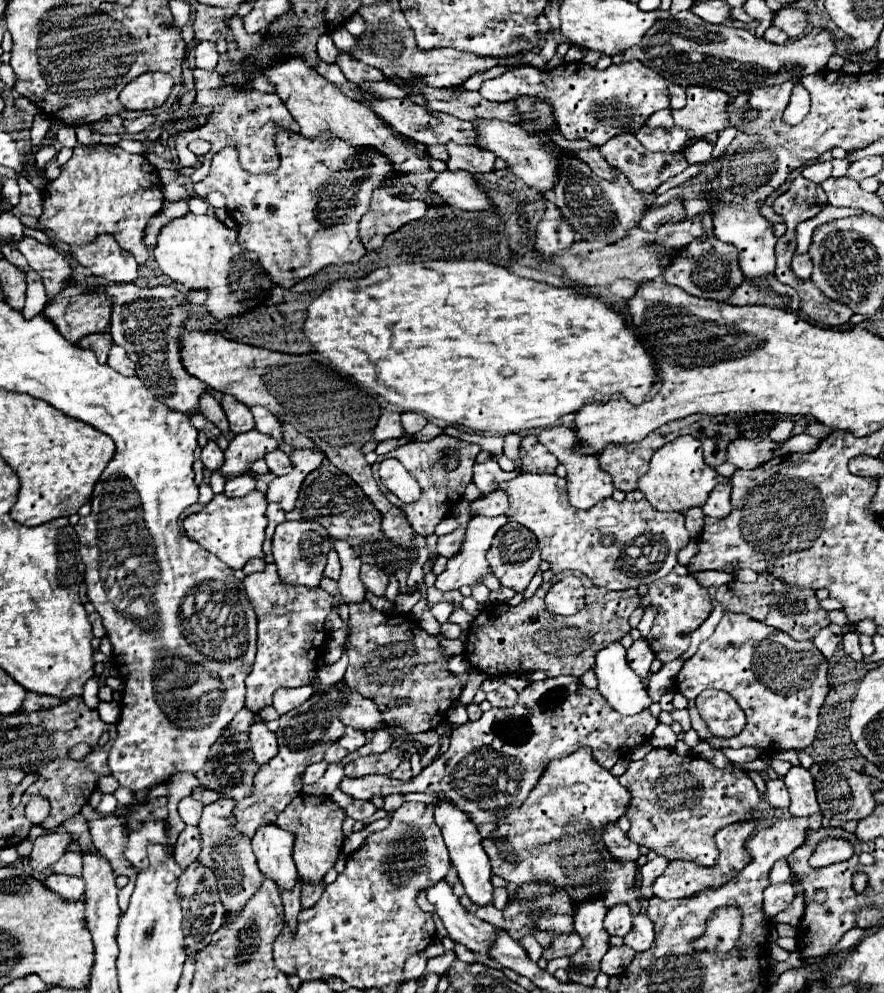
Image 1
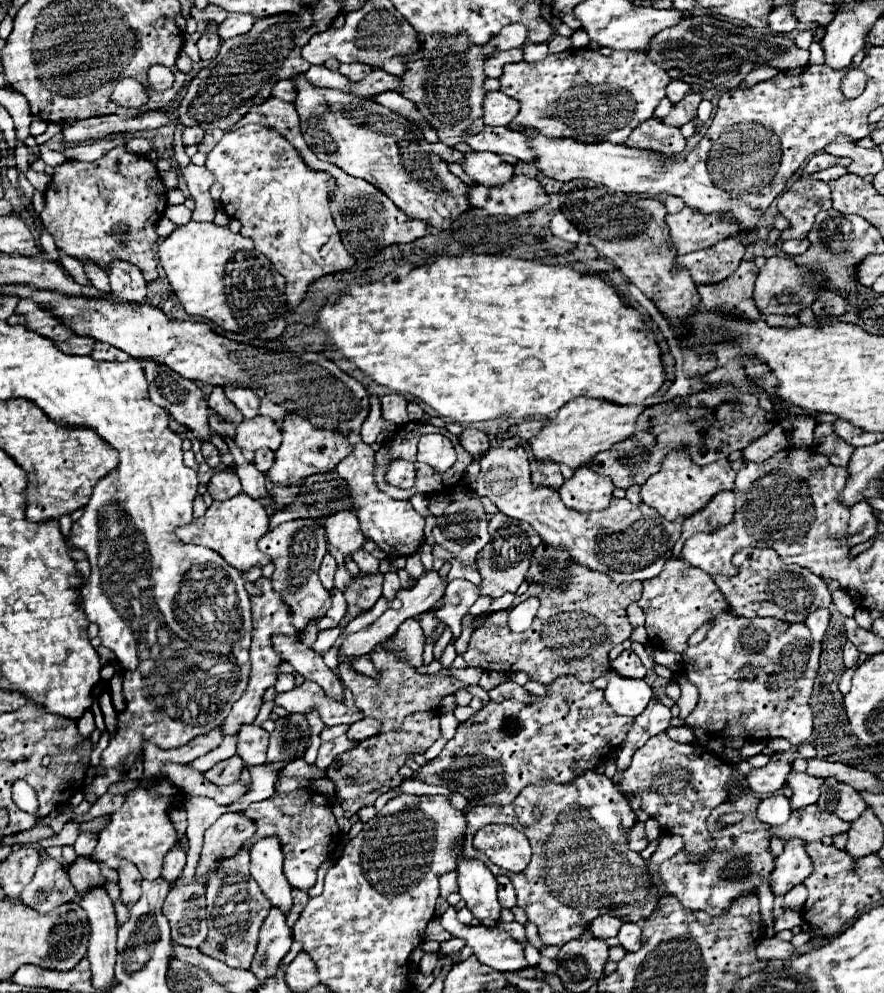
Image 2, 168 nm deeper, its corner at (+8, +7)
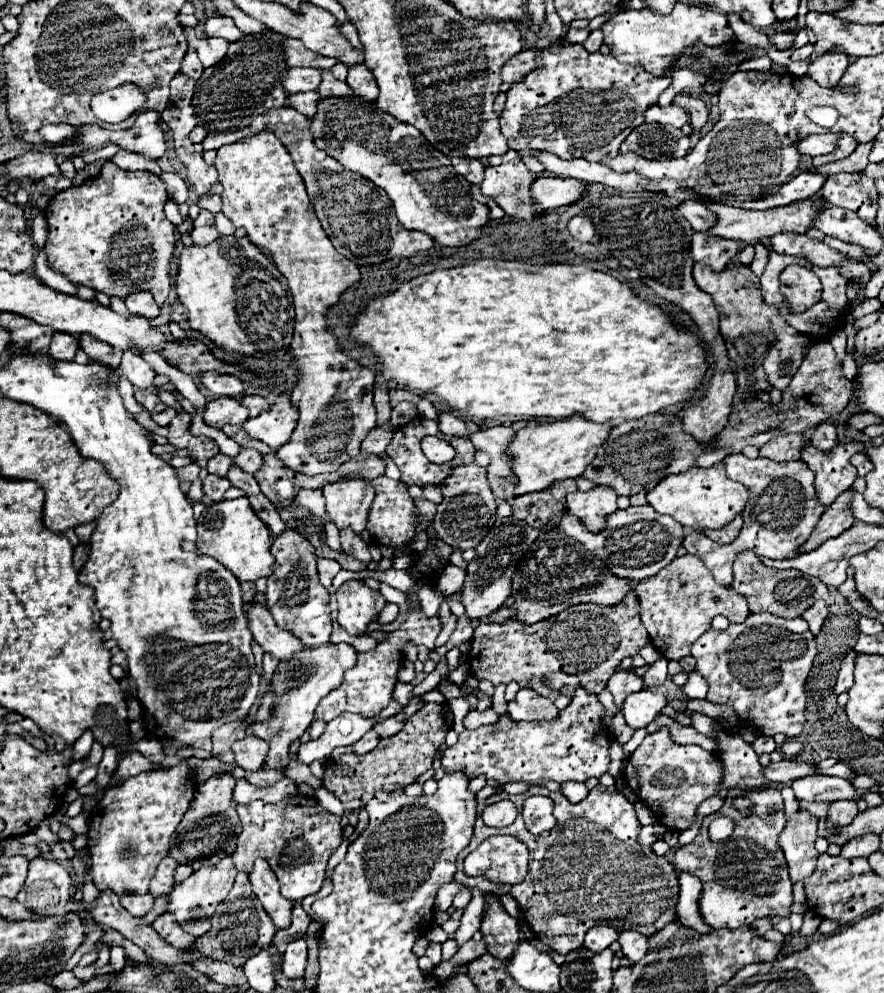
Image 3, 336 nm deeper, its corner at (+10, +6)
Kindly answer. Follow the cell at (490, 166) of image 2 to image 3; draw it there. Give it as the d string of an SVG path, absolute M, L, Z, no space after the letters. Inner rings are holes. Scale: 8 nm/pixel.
M521 159L503 163L503 165L487 165L485 179L479 185L481 193L495 199L495 203L511 217L517 219L533 219L541 211L533 209L529 185L533 183L535 173L531 173Z

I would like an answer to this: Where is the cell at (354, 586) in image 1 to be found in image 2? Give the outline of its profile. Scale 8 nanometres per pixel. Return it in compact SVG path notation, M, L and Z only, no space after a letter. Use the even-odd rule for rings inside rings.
M343 508L343 510L327 516L325 528L327 528L329 542L335 548L339 548L343 554L355 552L365 542L365 536L361 532L359 520L349 508Z

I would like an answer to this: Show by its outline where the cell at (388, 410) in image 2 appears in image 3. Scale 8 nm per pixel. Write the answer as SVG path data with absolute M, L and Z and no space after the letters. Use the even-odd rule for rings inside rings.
M389 389L389 403L391 407L397 407L401 401L409 401L409 403L419 403L419 395L411 393L411 391L401 391L401 389Z

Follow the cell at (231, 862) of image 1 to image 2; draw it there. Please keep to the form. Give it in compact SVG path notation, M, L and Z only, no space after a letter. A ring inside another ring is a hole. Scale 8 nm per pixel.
M245 848L239 850L235 858L229 858L211 874L211 882L207 884L207 922L209 934L199 950L211 958L217 958L233 968L249 968L251 958L257 950L257 936L263 920L267 918L271 904L263 898L257 882L251 880L249 874L249 852Z

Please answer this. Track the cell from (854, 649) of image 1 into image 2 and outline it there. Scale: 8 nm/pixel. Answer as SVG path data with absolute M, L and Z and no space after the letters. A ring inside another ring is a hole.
M847 642L843 648L843 660L845 660L845 668L855 666L855 662L859 660L859 650L855 650L855 646L851 642Z

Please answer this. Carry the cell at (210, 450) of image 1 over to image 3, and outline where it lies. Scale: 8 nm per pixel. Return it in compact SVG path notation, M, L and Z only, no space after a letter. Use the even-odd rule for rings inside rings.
M217 453L213 459L209 459L209 463L205 465L205 469L209 473L215 473L219 477L225 477L227 475L227 469L231 467L231 457L223 455L223 453Z

